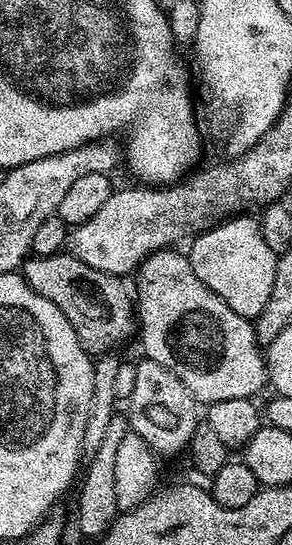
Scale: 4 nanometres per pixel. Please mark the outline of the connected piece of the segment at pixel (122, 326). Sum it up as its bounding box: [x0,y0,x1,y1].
[20,252,136,354]

